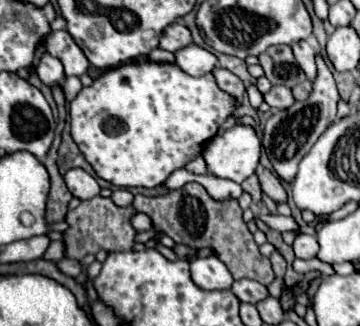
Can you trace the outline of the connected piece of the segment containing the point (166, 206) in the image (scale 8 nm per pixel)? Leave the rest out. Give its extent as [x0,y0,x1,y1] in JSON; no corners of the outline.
[134,183,274,285]

